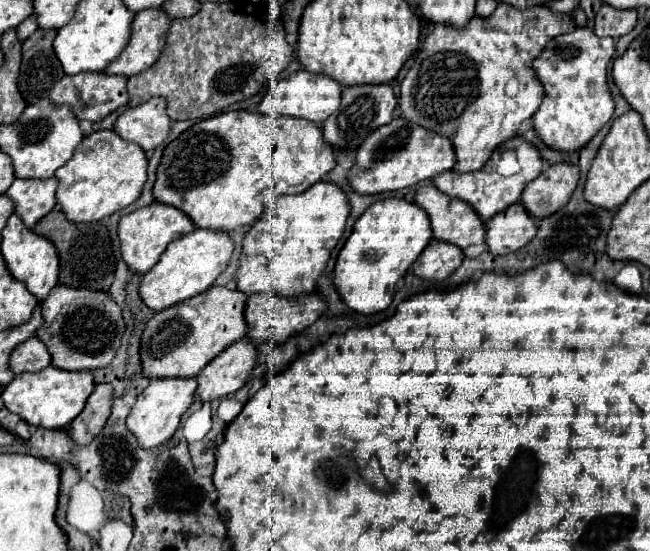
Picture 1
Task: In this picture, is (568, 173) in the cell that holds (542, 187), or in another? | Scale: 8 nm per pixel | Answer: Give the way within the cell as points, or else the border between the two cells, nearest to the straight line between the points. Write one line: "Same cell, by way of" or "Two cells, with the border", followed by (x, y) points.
Same cell, by way of (569, 187)

